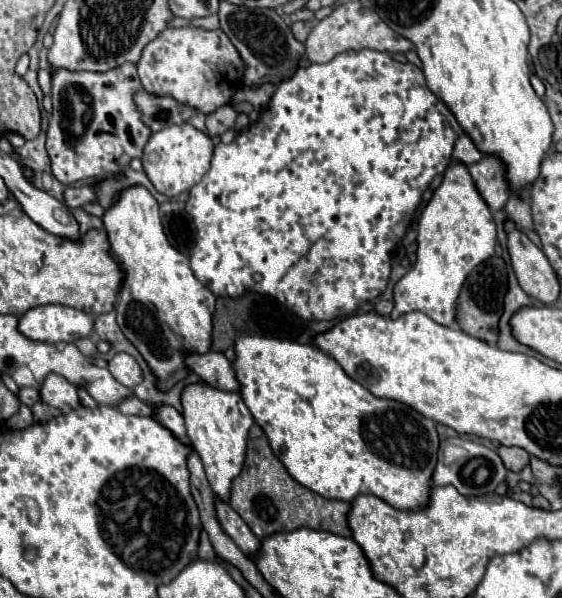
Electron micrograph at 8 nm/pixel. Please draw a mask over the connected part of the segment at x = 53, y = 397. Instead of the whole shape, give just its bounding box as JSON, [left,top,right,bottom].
[41,374,81,414]

